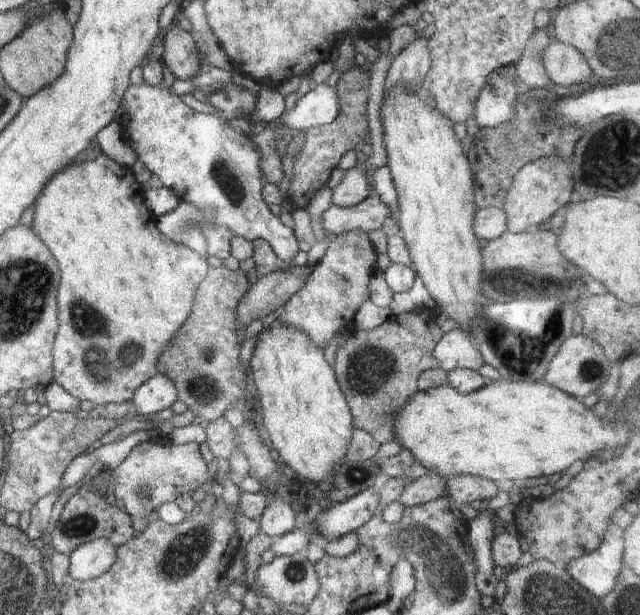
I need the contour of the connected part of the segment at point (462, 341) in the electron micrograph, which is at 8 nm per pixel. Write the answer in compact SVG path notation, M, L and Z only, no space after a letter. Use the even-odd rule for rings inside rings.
M464 328L453 329L447 333L441 333L438 344L435 344L434 347L434 356L436 356L436 360L440 362L439 368L442 368L446 373L458 367L474 368L478 371L485 363L472 336Z

